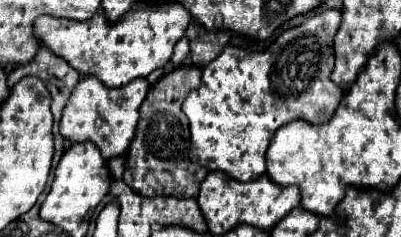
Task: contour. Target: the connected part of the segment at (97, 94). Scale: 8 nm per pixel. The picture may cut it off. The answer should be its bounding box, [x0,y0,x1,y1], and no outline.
[61,77,149,159]

